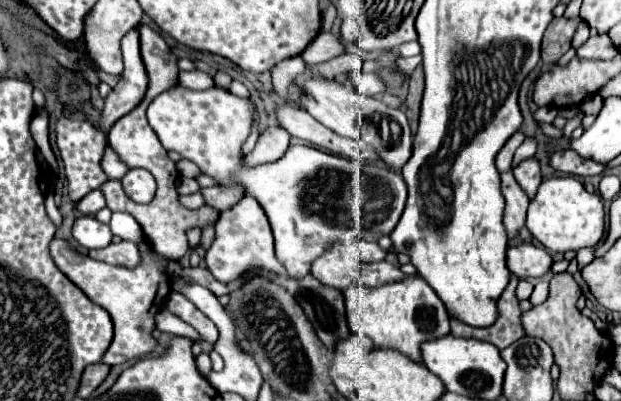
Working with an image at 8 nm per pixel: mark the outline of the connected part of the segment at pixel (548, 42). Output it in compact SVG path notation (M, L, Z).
M561 16L561 18L551 20L541 42L541 60L545 64L555 64L569 50L569 42L579 24L581 24L581 18L565 20Z

